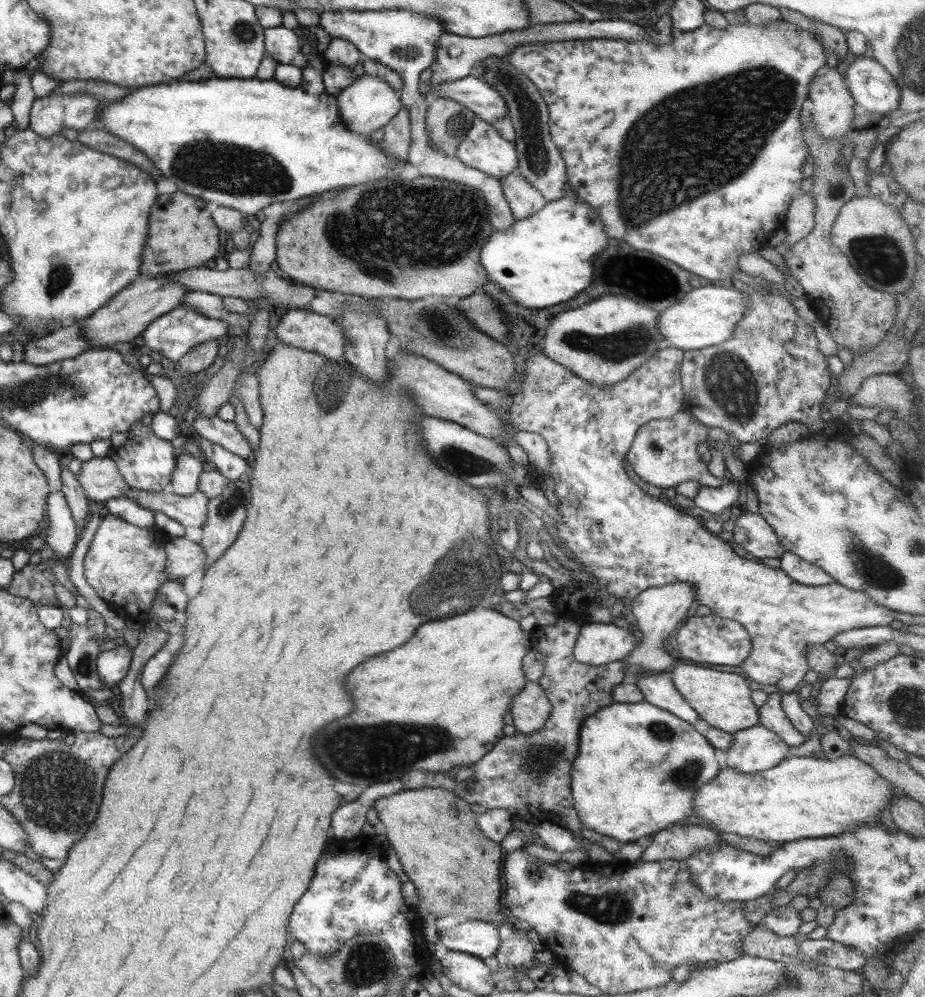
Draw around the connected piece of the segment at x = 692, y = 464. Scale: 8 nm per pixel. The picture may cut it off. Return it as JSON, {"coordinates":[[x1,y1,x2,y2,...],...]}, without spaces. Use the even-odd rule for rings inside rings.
{"coordinates":[[684,408,677,414,659,420,650,420,637,428,635,443,629,452,629,460,641,480,657,488,674,488,679,482,697,480,700,486,717,488,722,480,713,477,707,471,707,465,698,457,696,446,705,442,706,427,691,419,691,414]]}

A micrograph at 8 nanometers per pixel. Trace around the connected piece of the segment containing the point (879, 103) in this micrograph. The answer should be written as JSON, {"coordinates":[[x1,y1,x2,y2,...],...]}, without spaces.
{"coordinates":[[868,55,853,60,843,78,855,106,887,116,897,110,900,96,897,83]]}

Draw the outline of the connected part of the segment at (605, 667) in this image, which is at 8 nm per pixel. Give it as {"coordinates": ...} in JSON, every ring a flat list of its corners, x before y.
{"coordinates":[[556,617,555,622,553,624,545,624,545,626,536,626,533,628,533,630,530,632,530,640,532,641,532,644,536,644,537,652,541,653,545,658,543,658,543,670,541,670,541,677,538,679,539,686,545,691,545,696,548,698,548,701,551,705,551,710,549,711,549,716,545,719,544,725,535,732,524,734,522,735,520,732,515,732,513,735,506,736,503,735,494,745,491,750,483,755,475,764,477,766,477,779,479,780,481,786,474,786,471,783,471,812,474,812,476,815,481,812,485,812,486,810,489,810,491,808,502,808,503,810,506,810,510,814,512,818,521,819,522,821,528,822,530,825,537,825,541,820,548,819,549,817,556,818,556,822,566,829,568,832,572,834,573,838,576,838,578,840,578,843,581,846,584,846,584,850,586,850,586,854,588,855,588,858,597,865,603,865,603,864,609,864,613,861,612,854,608,853,603,847,600,847,599,845,596,845,595,843,591,843,587,841,587,839,584,839,580,833,579,830,583,827,581,824,581,821,578,819,577,813,573,808,573,799,570,794,570,770,572,767,572,762,575,760,575,757,578,753,578,732,580,724,587,718,588,716,591,716,592,714,595,714,599,709,603,709,606,706,609,706,612,703,612,696,611,696,611,689,621,682,621,679,623,676,625,676,625,667,623,666,623,663,619,660,607,664,601,664,600,666,588,666,585,664,579,664,579,662,575,661,575,658,573,658,573,648,574,648,574,641,578,637,578,632,580,627,584,624,584,622,581,622,579,619,572,619,569,617]]}

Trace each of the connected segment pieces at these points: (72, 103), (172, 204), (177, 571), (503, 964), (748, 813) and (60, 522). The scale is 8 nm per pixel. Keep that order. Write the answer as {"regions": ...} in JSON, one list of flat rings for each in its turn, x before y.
{"regions":[[[49,94,35,98,28,114,28,128,41,138,58,134,62,128,79,131,97,118,101,105,93,96,85,94]],[[179,191,158,195,149,213,149,234,146,233,141,255,140,274,151,279,163,274,203,267,208,260,219,257,217,250,219,250,219,229,211,218,210,205,199,197]],[[186,537,169,538,163,550,165,552,165,570,169,581,182,583,183,579,191,572,205,569,205,552,203,552,203,548,199,548,199,544,190,542]],[[502,922,498,924,497,930,500,943,493,954,498,966,496,975,511,979,515,968,531,966,530,960,536,950,528,939,524,925]],[[853,755,841,756,835,759,818,759,815,757,799,757,799,756,787,756,787,758,781,760,779,764,776,764,773,768,767,770,752,772,745,774,742,772,734,771,734,768,724,767,719,769,719,772,708,783,698,788,697,792,693,793,692,806,693,815,703,820,705,827,720,832,731,832,731,834,737,834,737,836,746,836,747,838,757,838,757,840,764,840,765,842,775,842,777,844,784,842,791,842,799,839,809,837,828,837,840,835,842,832,854,829,860,824,879,824,880,811,890,803,890,796,899,793,903,795,898,788,893,784,890,784,884,778,881,778,874,770,864,762,861,762]],[[50,491,46,496,45,512,49,521,47,532,42,534,45,545,52,550,53,558,68,563,77,542,77,534,70,508,60,491]]]}

